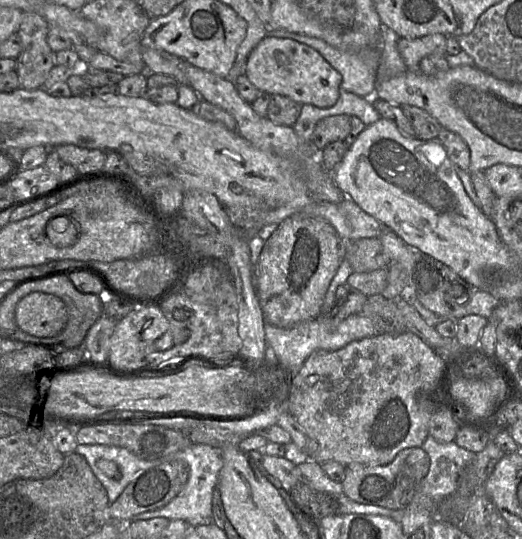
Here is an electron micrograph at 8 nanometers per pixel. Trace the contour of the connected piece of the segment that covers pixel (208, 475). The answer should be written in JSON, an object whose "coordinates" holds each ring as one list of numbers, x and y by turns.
{"coordinates":[[192,443,184,450,175,453,172,459,182,460,187,464,189,469,187,484,167,505,155,511,140,513,134,516,132,521,149,520,159,517,164,517,168,520,211,520,212,497,214,490,217,487,220,470,223,466,220,448,206,444]]}

